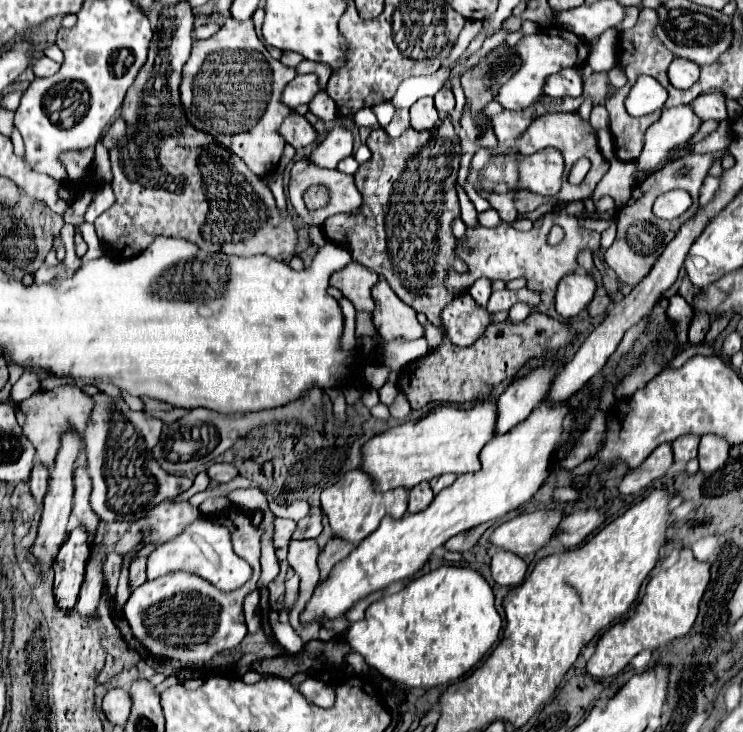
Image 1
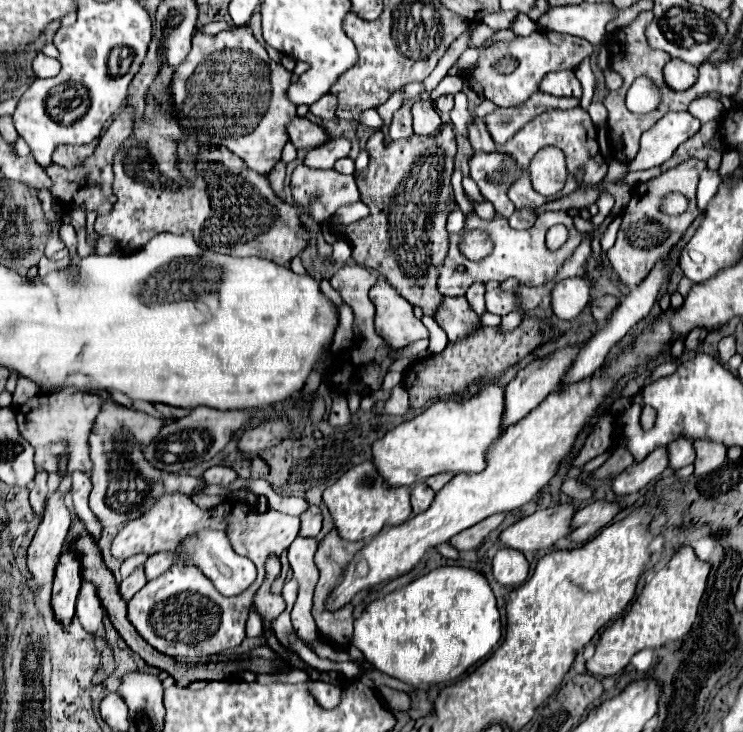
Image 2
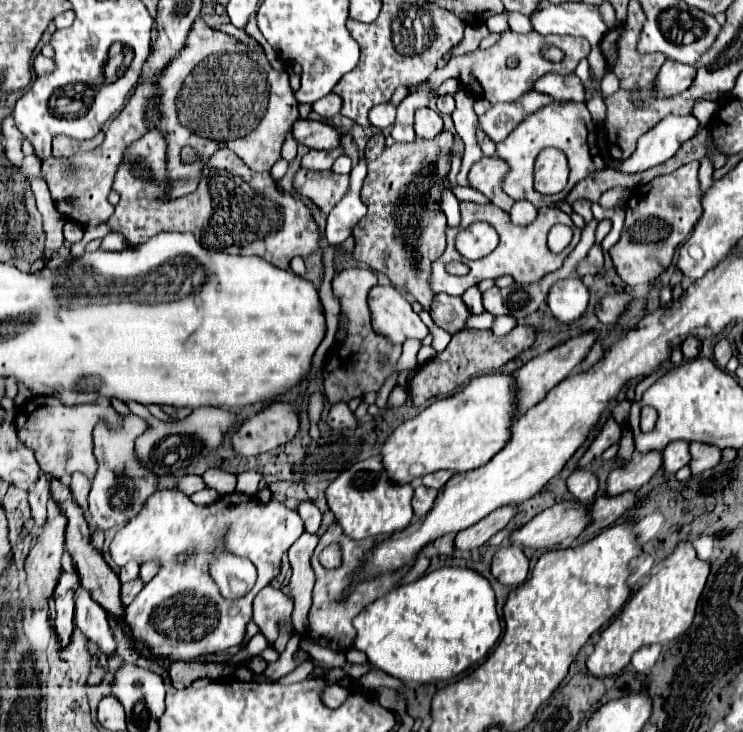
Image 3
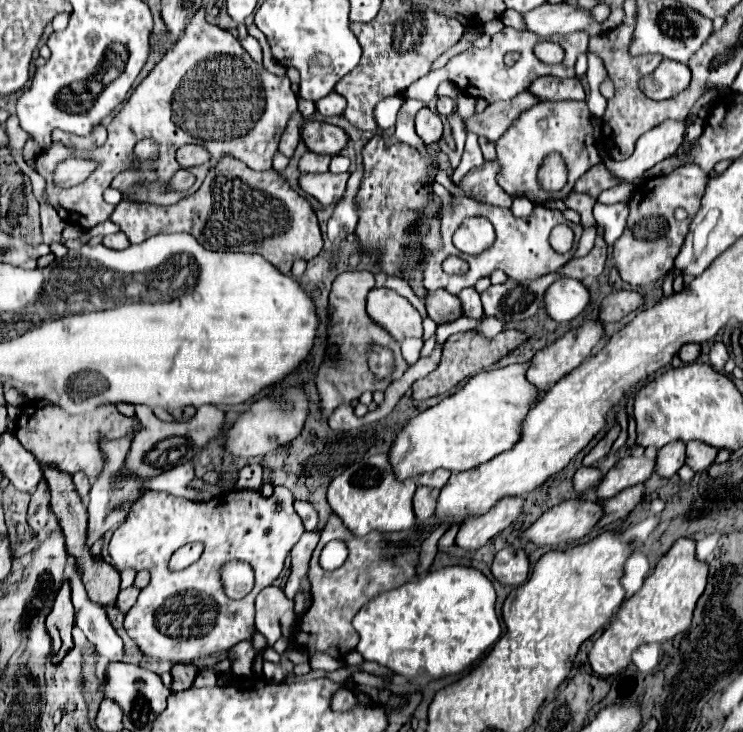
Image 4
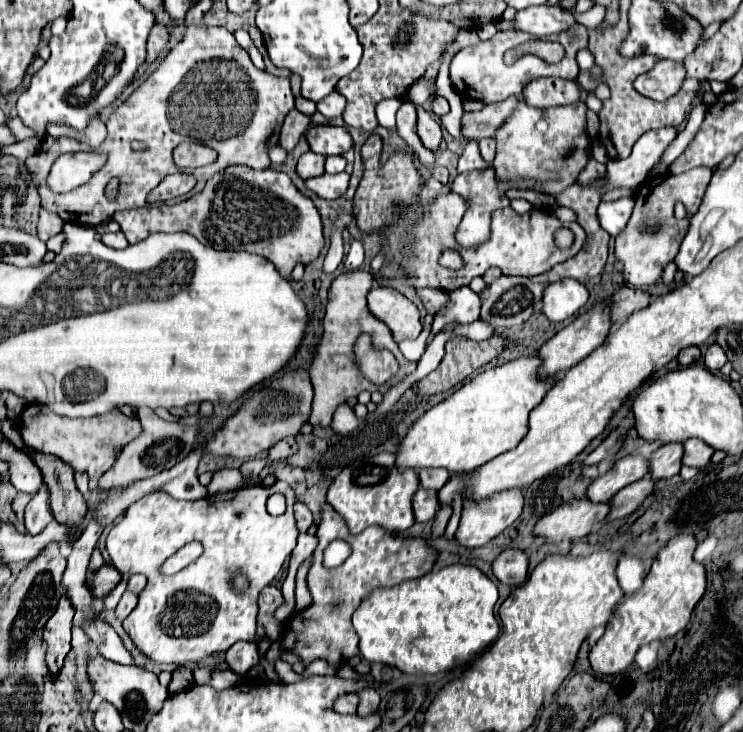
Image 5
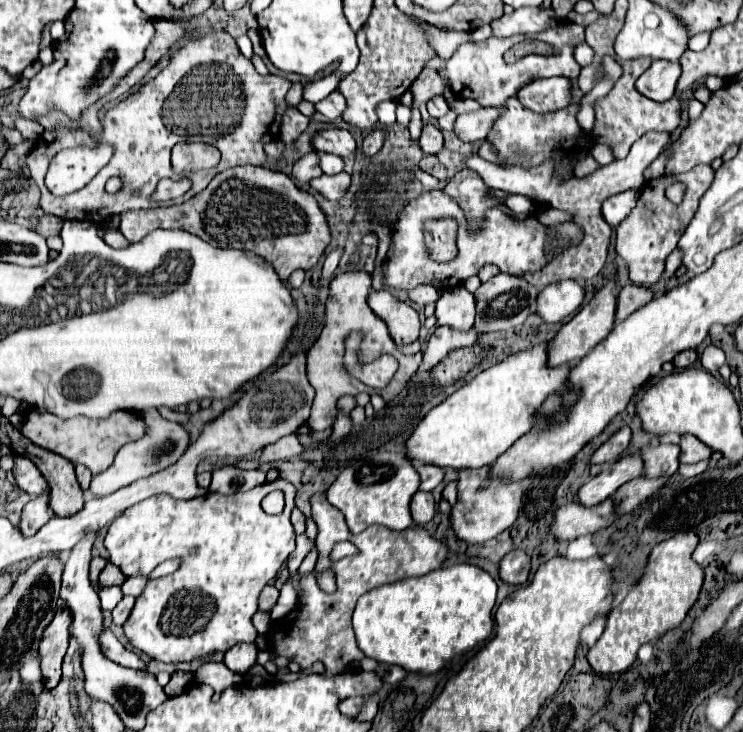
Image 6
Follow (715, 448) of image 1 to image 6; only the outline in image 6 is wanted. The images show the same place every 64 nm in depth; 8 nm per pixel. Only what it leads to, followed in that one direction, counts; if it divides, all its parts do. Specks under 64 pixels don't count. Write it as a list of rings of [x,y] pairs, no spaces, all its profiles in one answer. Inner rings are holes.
[[[684,434],[680,438],[680,462],[682,464],[694,464],[694,462],[700,462],[700,460],[708,460],[712,450],[702,444],[698,438],[690,436],[690,434]]]

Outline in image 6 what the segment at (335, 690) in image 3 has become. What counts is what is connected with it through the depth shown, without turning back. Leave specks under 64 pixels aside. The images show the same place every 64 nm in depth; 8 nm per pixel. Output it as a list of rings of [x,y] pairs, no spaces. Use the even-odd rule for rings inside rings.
[[[346,698],[340,702],[340,712],[346,714],[346,716],[358,716],[360,710],[362,710],[362,704],[364,704],[364,698]]]

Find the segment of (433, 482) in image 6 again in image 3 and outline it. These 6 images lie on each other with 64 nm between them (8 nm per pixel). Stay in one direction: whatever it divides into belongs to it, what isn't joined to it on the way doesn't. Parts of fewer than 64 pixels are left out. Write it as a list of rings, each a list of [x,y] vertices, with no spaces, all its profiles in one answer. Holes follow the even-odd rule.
[[[438,470],[438,472],[434,472],[434,474],[422,476],[422,484],[428,486],[428,488],[438,488],[438,490],[440,490],[450,478],[452,478],[452,472],[448,472],[448,470]]]

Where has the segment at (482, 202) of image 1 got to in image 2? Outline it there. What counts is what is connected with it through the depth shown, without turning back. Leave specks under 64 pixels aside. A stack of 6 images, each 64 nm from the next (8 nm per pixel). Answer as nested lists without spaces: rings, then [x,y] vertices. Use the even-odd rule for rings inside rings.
[[[463,177],[462,186],[464,192],[468,194],[476,203],[480,204],[483,201],[483,196],[477,184],[470,177]]]

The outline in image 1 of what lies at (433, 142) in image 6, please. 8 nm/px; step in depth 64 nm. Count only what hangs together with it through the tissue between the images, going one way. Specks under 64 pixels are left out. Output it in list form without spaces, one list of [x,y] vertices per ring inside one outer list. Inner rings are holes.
[[[430,96],[420,98],[410,106],[410,124],[416,132],[426,132],[438,126],[438,112]]]

